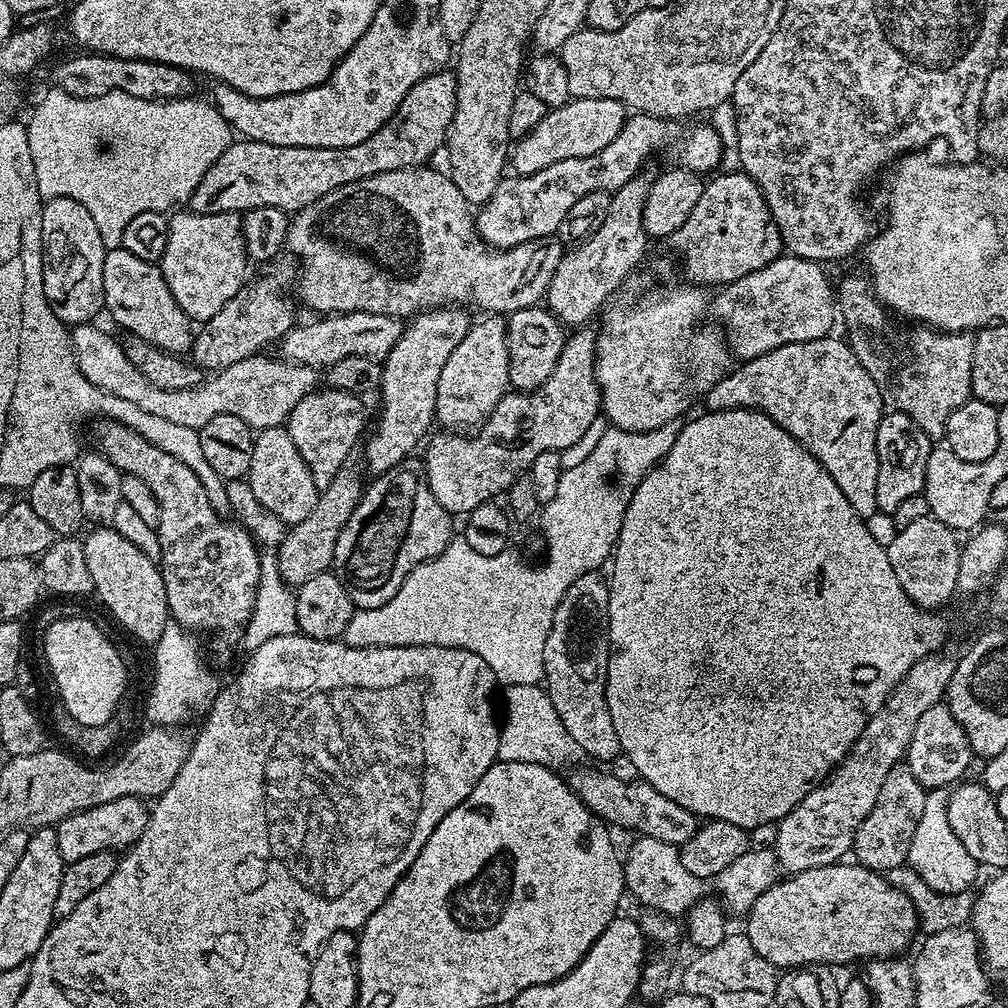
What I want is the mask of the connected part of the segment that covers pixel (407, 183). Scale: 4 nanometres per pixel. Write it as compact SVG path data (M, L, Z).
M421 166L419 168L403 168L390 170L382 174L374 174L365 180L350 182L346 186L338 186L338 190L330 190L318 202L310 202L300 212L295 213L288 222L287 251L292 251L300 259L300 300L316 314L339 314L341 312L373 312L397 318L411 318L418 312L429 308L445 306L469 306L473 304L481 308L484 314L511 314L523 308L537 307L547 297L550 278L554 278L554 270L558 270L558 262L565 254L566 244L559 235L539 236L530 242L522 242L513 248L494 249L484 242L476 230L473 205L467 204L462 198L462 190L454 186L451 175L447 171Z

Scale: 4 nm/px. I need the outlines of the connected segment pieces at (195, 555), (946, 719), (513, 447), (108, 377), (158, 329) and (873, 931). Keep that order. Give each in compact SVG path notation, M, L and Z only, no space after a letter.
M101 419L96 428L95 451L100 452L114 466L126 476L142 478L146 486L158 498L158 522L156 533L160 543L160 558L158 567L162 574L162 582L166 586L166 598L171 619L181 628L193 633L209 632L212 635L212 648L218 655L224 656L228 648L241 643L244 630L248 626L248 619L252 616L256 601L256 587L260 581L261 549L251 534L235 519L225 518L214 506L208 497L206 486L198 482L198 474L168 454L166 450L148 442L134 430L116 420Z
M947 703L930 706L930 710L922 714L918 727L914 729L914 738L906 753L910 774L914 774L914 778L918 778L926 790L948 788L965 779L964 771L971 766L972 760L974 761L974 753L968 732L958 722L958 718L954 718Z
M580 326L573 332L576 333L573 336L571 333L565 339L562 354L558 354L558 366L554 366L554 374L550 374L550 378L546 378L542 386L538 386L533 392L509 391L498 402L498 406L494 406L487 420L471 434L461 434L456 430L440 430L436 437L433 435L427 441L429 444L424 452L422 475L427 480L434 498L442 502L448 513L467 514L478 506L503 497L510 485L531 469L538 454L561 453L565 448L574 446L574 442L578 442L578 438L582 438L582 434L590 430L590 422L594 422L601 415L600 387L596 381L597 329L592 326Z
M92 322L78 324L70 332L78 370L86 374L92 385L106 394L114 394L114 398L139 406L145 412L197 430L204 428L210 418L218 418L218 414L234 414L234 418L242 418L242 422L254 430L279 428L302 398L317 391L322 380L321 373L309 364L293 364L283 358L271 360L264 356L268 354L257 354L242 362L234 362L229 368L221 368L194 388L162 390L162 386L154 386L154 382L130 362L122 344L96 326Z
M109 248L102 262L102 290L106 312L112 315L118 327L132 332L128 334L135 339L173 354L184 354L191 349L194 332L188 329L188 316L182 306L178 306L174 294L170 294L170 286L166 286L166 278L156 264L134 258L125 248Z
M837 862L810 870L793 872L787 878L773 882L746 913L749 942L777 969L810 964L852 964L855 960L867 962L873 958L896 958L908 948L912 935L917 935L916 908L904 892L888 883L887 877L871 872L855 862Z

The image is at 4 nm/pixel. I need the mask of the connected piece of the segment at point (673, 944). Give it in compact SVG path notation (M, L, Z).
M624 889L621 897L618 898L618 906L615 907L615 912L618 918L634 920L645 939L649 943L654 942L655 946L661 949L660 954L653 959L651 957L642 967L637 989L639 999L642 998L646 1002L656 1004L669 997L670 994L680 992L684 986L686 966L690 966L695 959L700 958L703 949L681 932L681 925L679 928L679 921L675 917L668 917L656 908L643 905L637 896L628 889Z

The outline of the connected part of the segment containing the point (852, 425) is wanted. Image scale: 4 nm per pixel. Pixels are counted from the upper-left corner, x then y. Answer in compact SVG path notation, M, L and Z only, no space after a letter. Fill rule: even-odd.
M829 334L810 342L790 342L766 354L755 356L752 360L737 363L708 391L706 408L709 412L754 408L778 422L778 426L782 426L786 434L793 436L824 467L826 474L834 478L838 490L846 494L846 502L850 502L861 520L866 521L878 510L875 495L878 487L876 435L880 417L886 409L878 394L878 386L874 386L874 378L866 374L862 362L858 362L854 350L850 350L847 339L835 340L834 337L835 335Z

